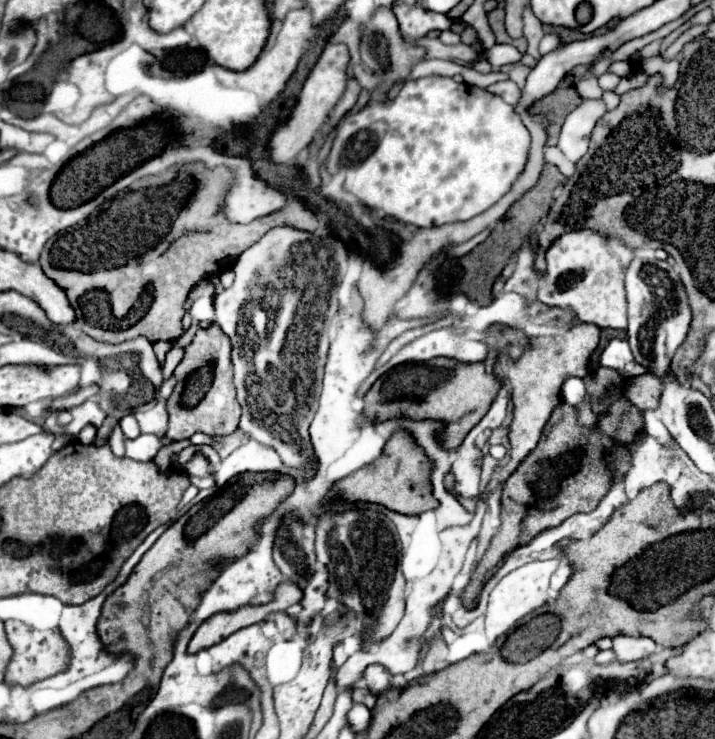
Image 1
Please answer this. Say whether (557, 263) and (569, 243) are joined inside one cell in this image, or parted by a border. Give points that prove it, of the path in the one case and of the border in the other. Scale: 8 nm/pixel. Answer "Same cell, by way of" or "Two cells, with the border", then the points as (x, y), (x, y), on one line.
Same cell, by way of (567, 257)

